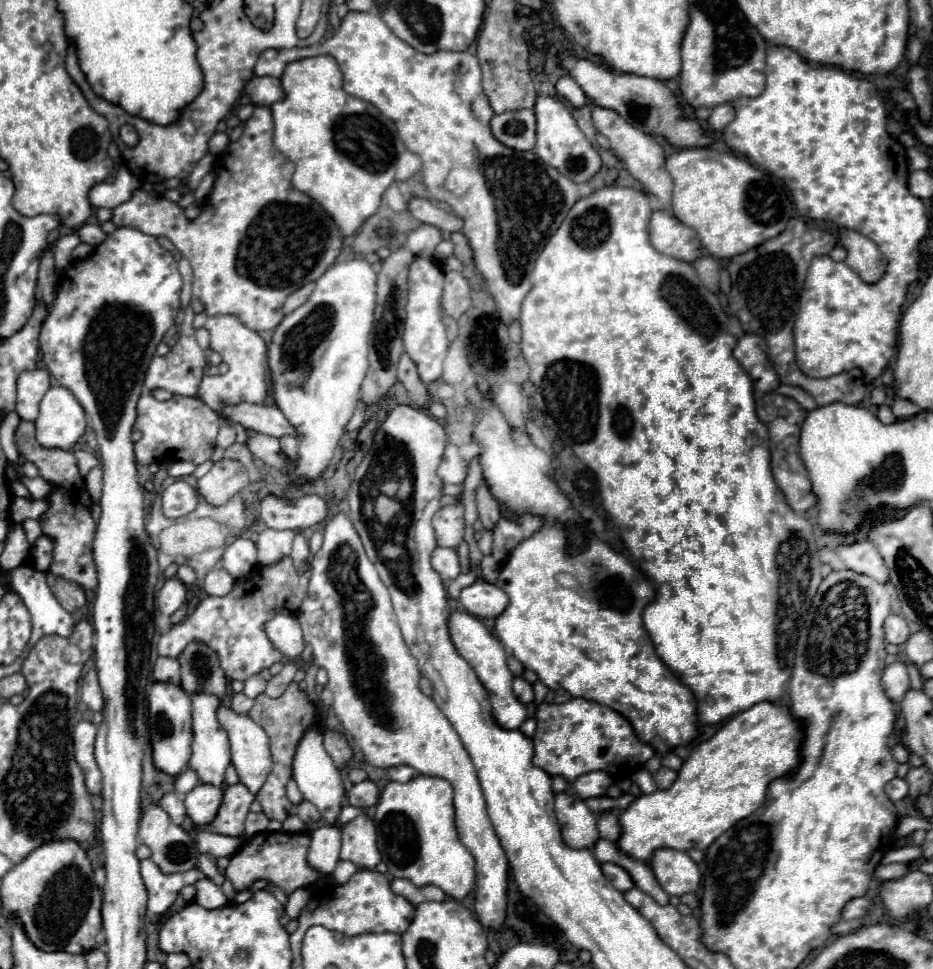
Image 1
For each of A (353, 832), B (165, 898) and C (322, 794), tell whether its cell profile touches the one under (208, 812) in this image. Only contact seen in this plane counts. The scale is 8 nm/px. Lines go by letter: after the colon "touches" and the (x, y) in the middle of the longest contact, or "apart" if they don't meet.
A: apart
B: apart
C: apart

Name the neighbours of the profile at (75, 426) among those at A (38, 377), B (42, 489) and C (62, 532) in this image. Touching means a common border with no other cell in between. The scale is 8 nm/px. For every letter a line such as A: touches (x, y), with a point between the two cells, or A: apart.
A: touches (41, 401)
B: apart
C: touches (46, 446)

